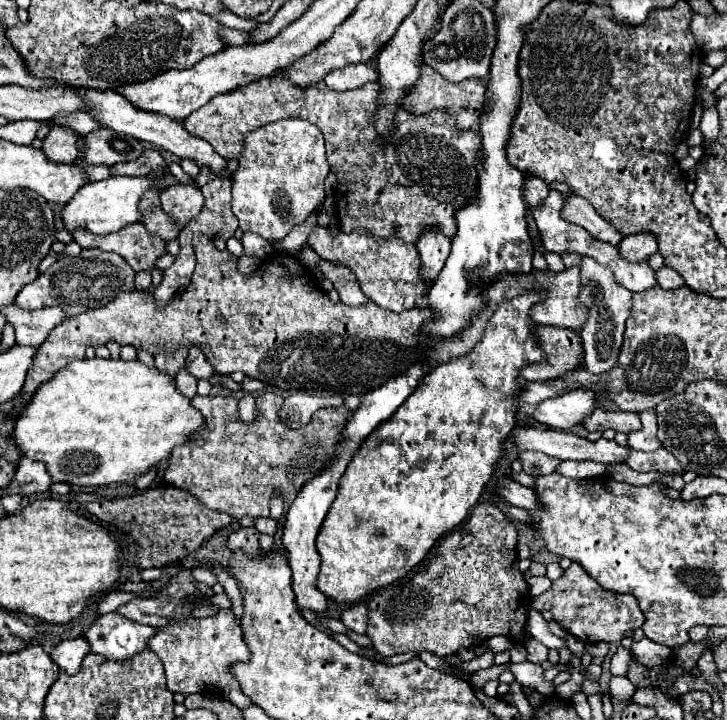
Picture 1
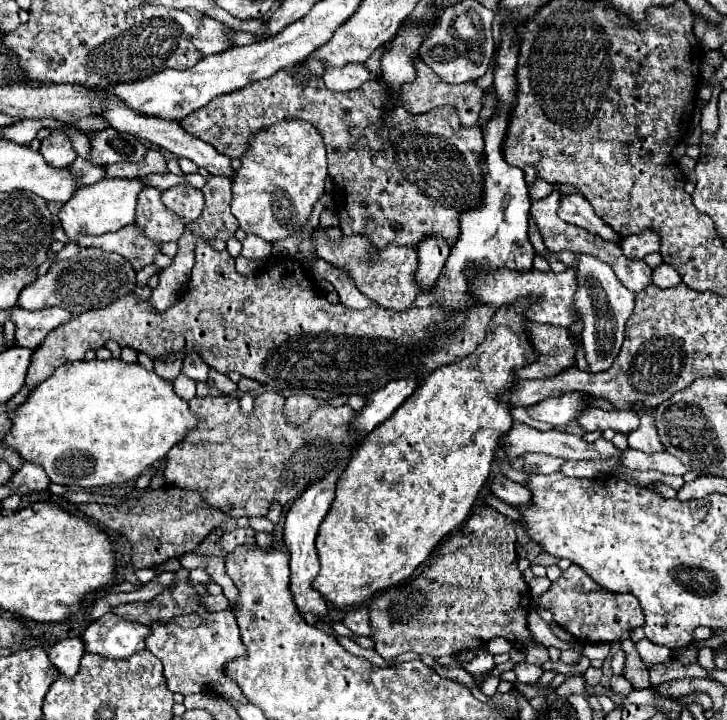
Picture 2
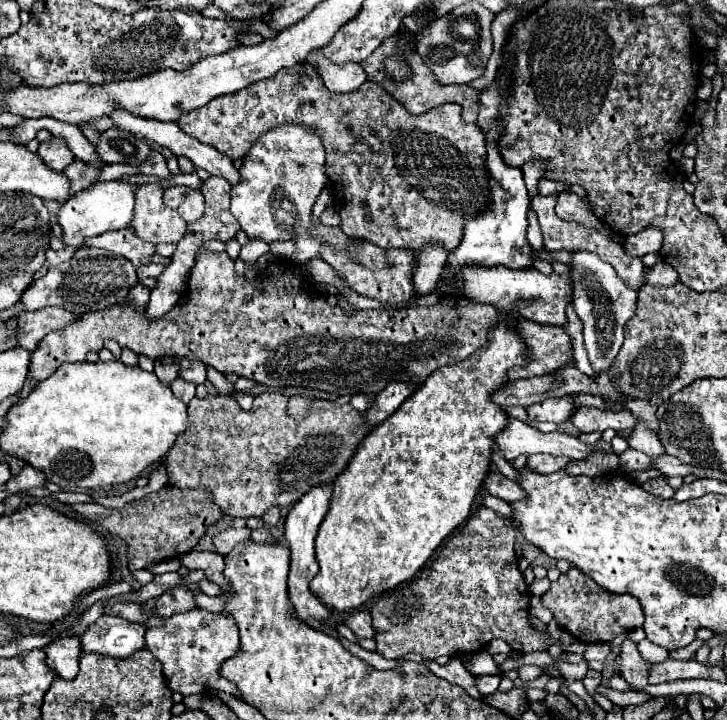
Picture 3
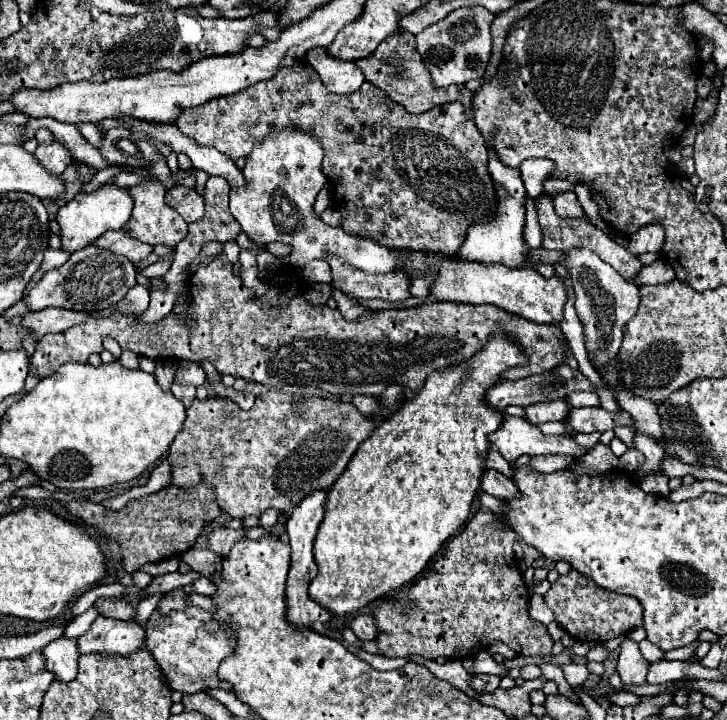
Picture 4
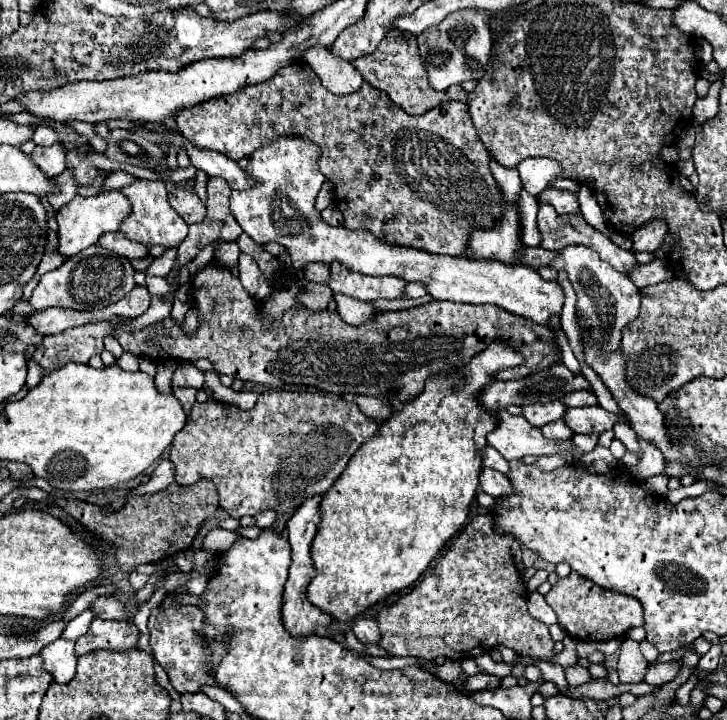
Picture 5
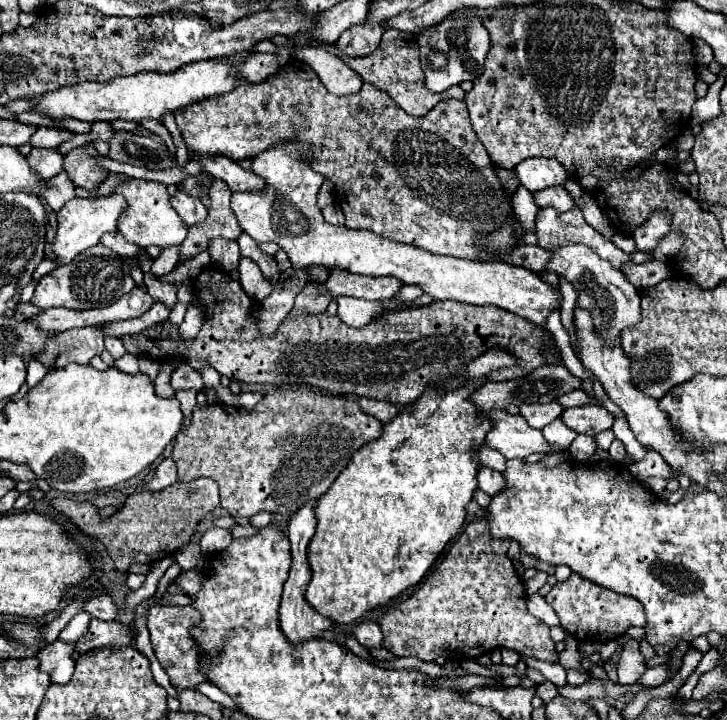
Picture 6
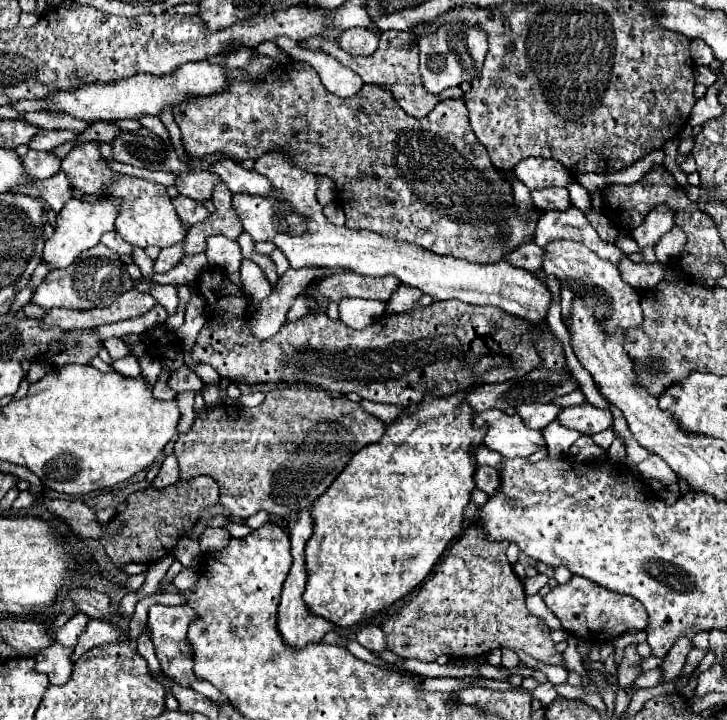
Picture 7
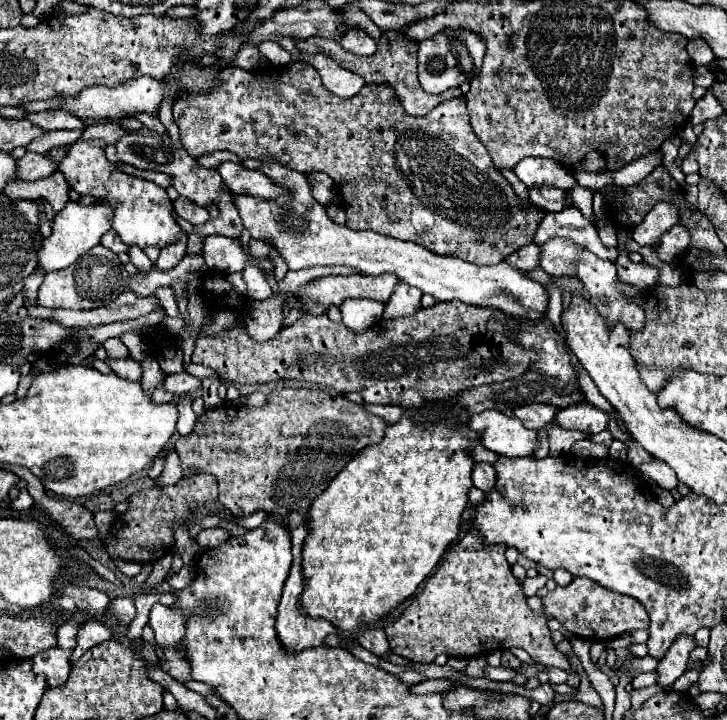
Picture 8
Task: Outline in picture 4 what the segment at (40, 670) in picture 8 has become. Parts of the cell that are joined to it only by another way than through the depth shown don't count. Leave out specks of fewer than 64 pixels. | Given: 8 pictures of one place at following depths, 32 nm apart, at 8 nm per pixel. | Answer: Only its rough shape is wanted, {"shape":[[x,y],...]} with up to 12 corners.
{"shape":[[58,638],[42,650],[46,668],[68,682],[78,674],[76,638]]}

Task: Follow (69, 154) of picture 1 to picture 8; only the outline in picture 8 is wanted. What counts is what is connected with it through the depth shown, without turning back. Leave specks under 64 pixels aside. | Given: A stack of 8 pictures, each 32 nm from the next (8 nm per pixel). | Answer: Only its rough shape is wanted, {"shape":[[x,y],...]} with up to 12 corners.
{"shape":[[26,152],[18,160],[22,180],[48,178],[58,170],[48,154]]}

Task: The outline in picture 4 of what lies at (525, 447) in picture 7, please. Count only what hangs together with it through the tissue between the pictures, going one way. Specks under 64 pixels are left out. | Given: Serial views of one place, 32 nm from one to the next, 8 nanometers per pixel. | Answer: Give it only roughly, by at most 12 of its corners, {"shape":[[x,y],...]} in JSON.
{"shape":[[504,414],[490,442],[508,462],[522,454],[582,458],[572,436],[546,436],[524,418]]}

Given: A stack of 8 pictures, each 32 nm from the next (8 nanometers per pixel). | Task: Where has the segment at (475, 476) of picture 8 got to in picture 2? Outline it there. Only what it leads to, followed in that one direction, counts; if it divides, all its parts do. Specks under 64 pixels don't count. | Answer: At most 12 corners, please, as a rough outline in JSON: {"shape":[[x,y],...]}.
{"shape":[[494,476],[490,490],[512,506],[530,506],[532,492],[522,484]]}

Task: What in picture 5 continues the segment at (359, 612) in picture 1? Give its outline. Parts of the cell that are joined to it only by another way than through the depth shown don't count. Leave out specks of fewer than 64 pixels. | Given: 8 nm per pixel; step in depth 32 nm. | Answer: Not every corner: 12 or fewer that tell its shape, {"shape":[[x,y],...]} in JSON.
{"shape":[[356,618],[352,632],[364,644],[378,642],[380,630],[374,618]]}

